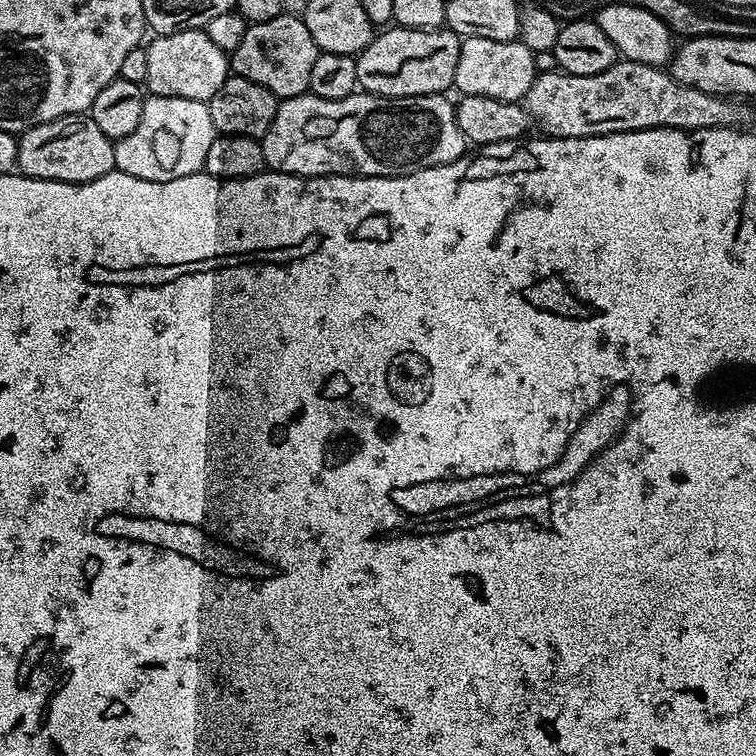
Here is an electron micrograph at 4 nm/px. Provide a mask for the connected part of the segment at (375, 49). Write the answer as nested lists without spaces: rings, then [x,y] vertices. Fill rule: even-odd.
[[[388,26],[356,56],[358,85],[375,96],[435,96],[447,93],[456,82],[461,37],[444,28],[410,30]]]

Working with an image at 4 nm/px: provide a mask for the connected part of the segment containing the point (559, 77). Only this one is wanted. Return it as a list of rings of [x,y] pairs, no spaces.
[[[617,59],[602,74],[572,76],[569,72],[541,72],[526,90],[522,101],[529,117],[545,128],[549,137],[605,136],[615,132],[637,132],[647,128],[681,128],[687,132],[703,128],[748,126],[752,112],[747,103],[712,96],[686,86],[663,67]]]

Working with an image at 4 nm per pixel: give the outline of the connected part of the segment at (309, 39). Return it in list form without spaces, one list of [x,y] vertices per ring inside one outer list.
[[[285,14],[270,18],[270,22],[249,24],[246,38],[242,38],[238,50],[230,54],[230,68],[235,75],[266,86],[277,98],[302,96],[308,92],[310,69],[317,54],[314,38],[310,30],[306,30],[303,19],[299,15]]]

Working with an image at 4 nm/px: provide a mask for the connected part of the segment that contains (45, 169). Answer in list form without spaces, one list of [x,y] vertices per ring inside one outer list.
[[[77,114],[54,118],[19,133],[16,142],[16,168],[36,180],[61,180],[71,184],[88,184],[115,169],[114,141],[98,130],[91,115]]]

